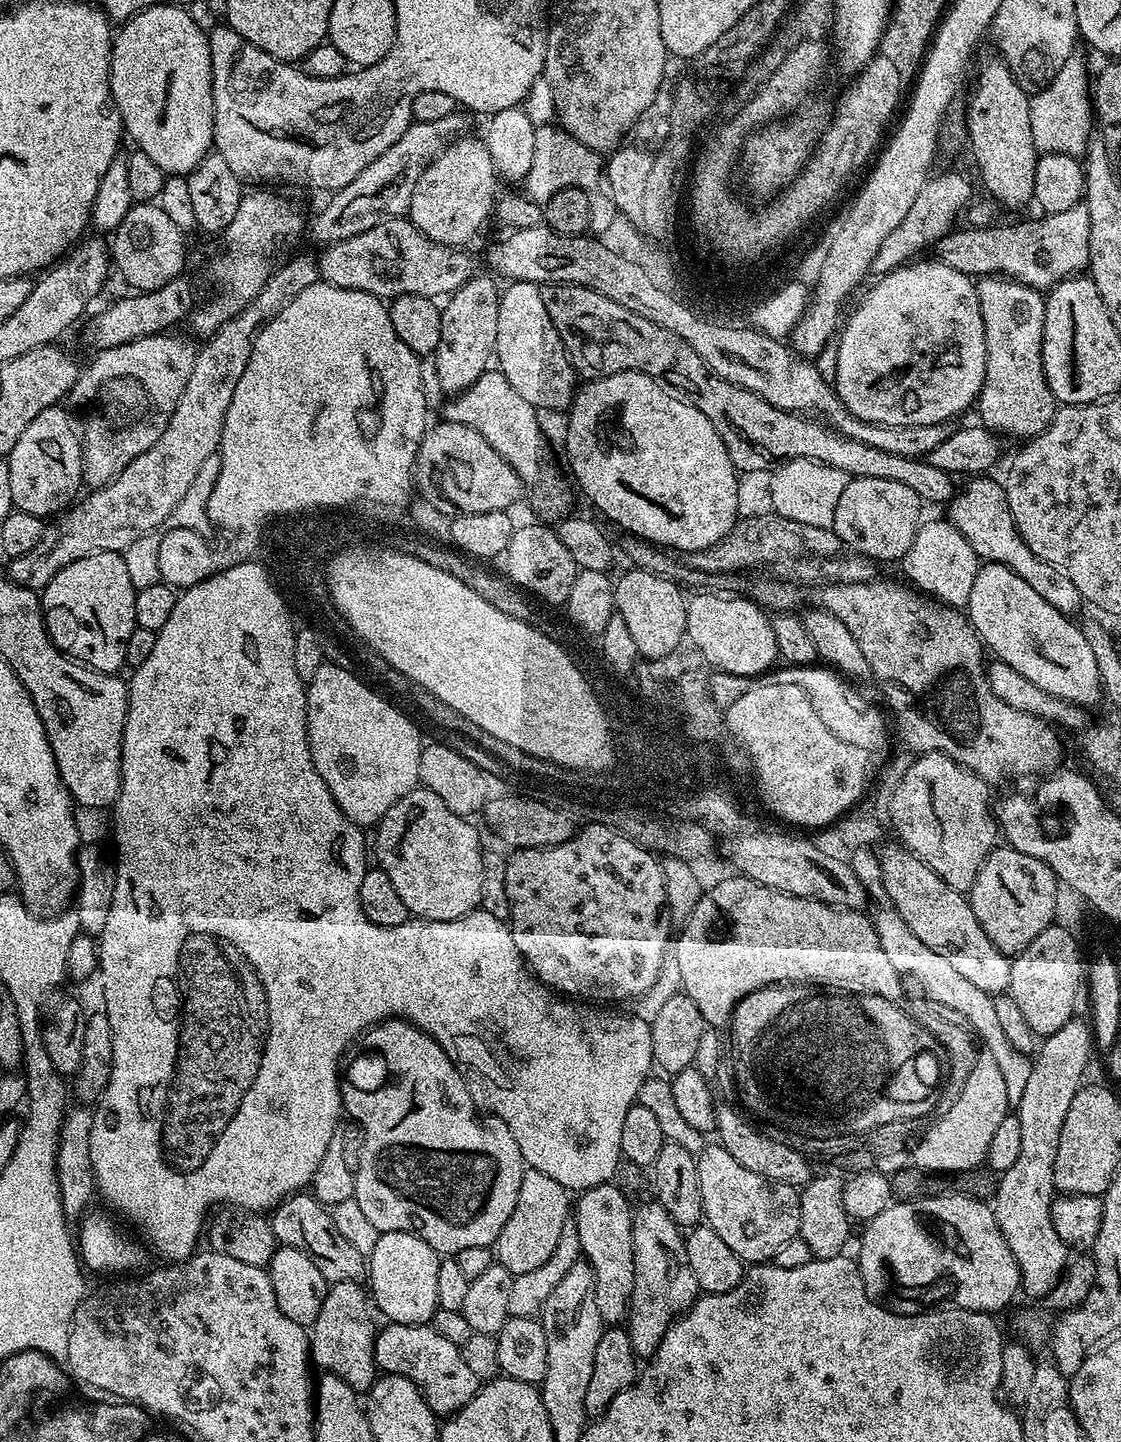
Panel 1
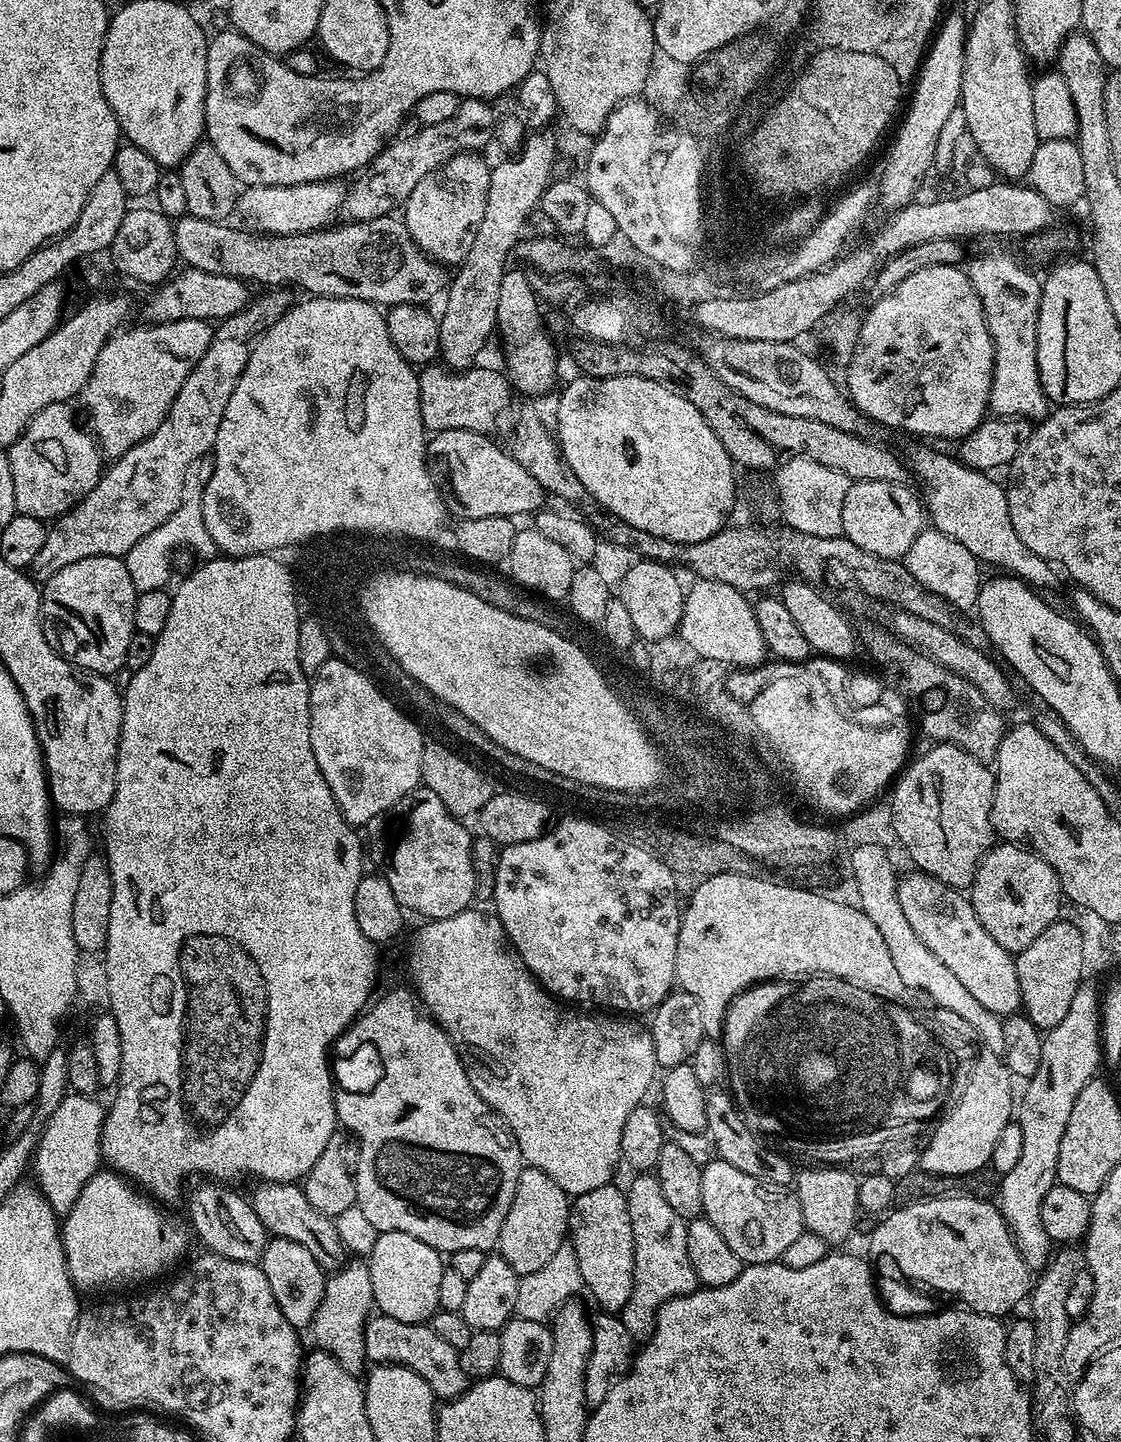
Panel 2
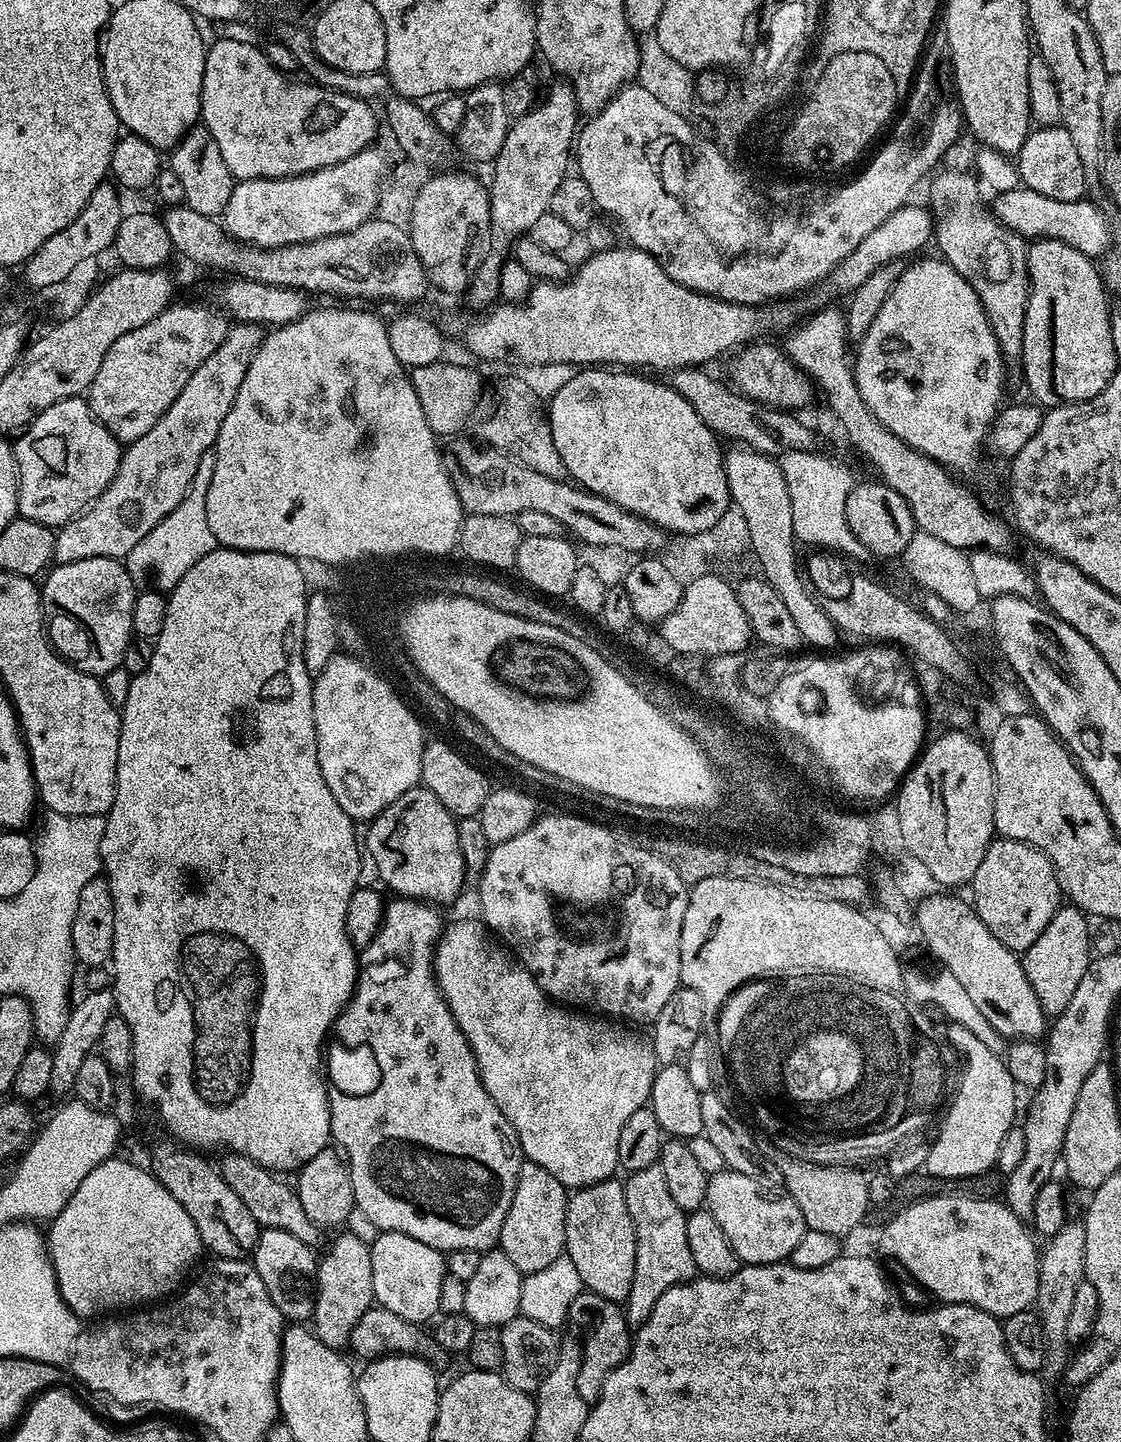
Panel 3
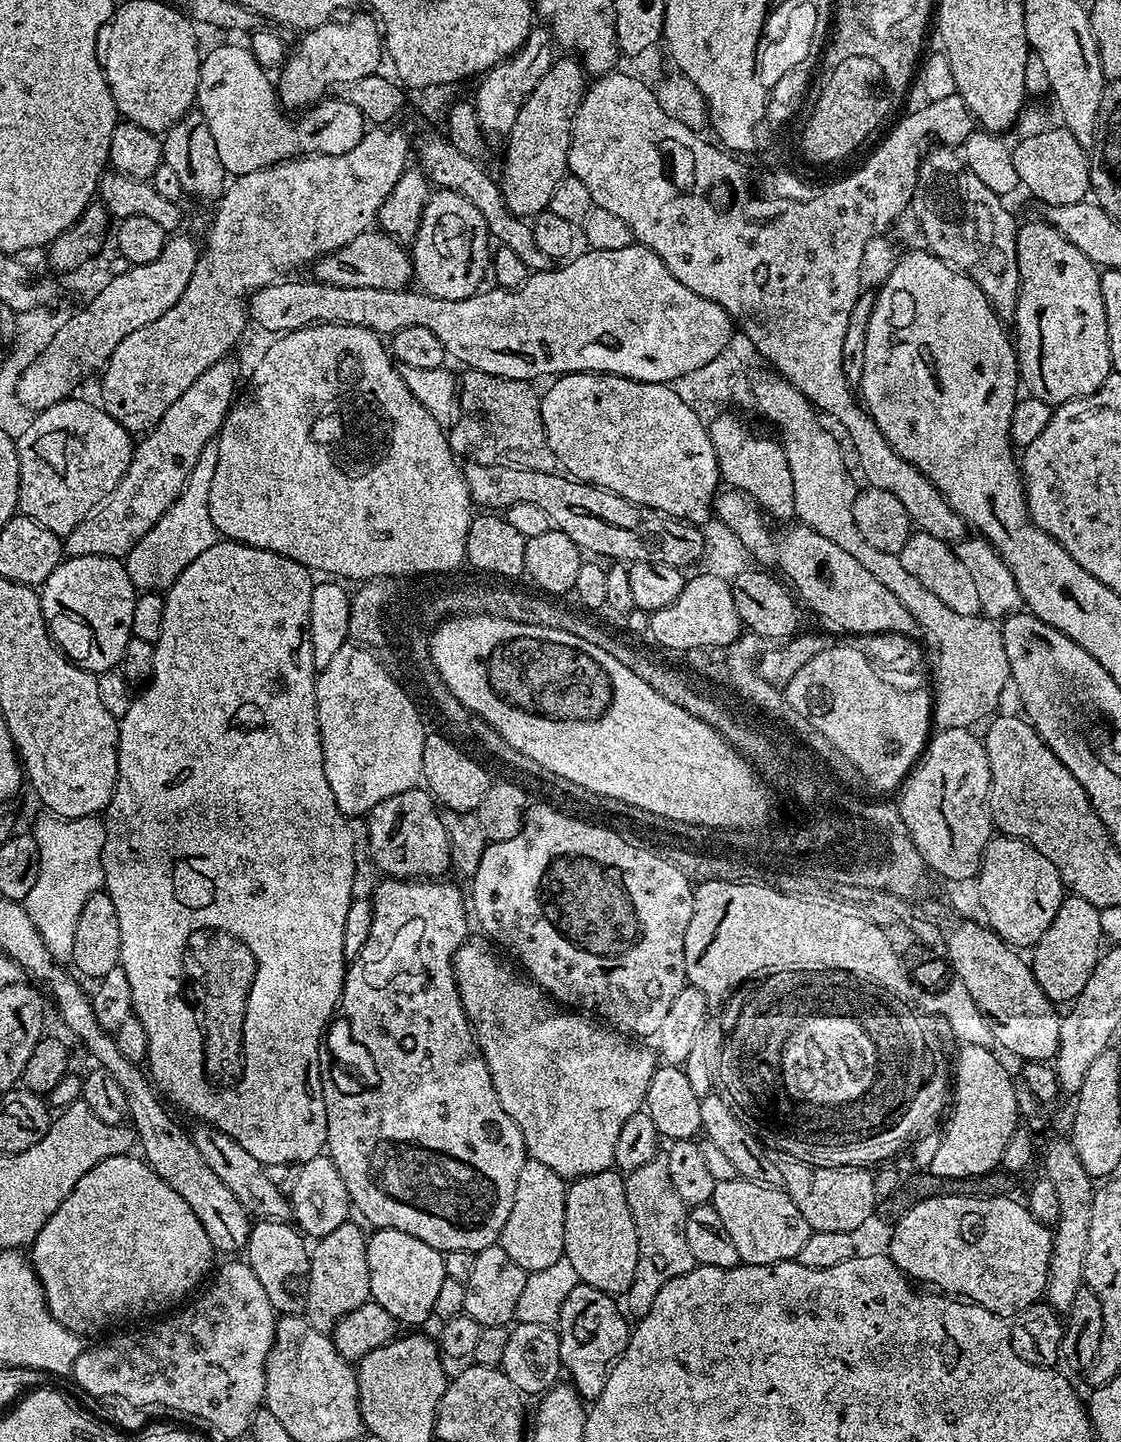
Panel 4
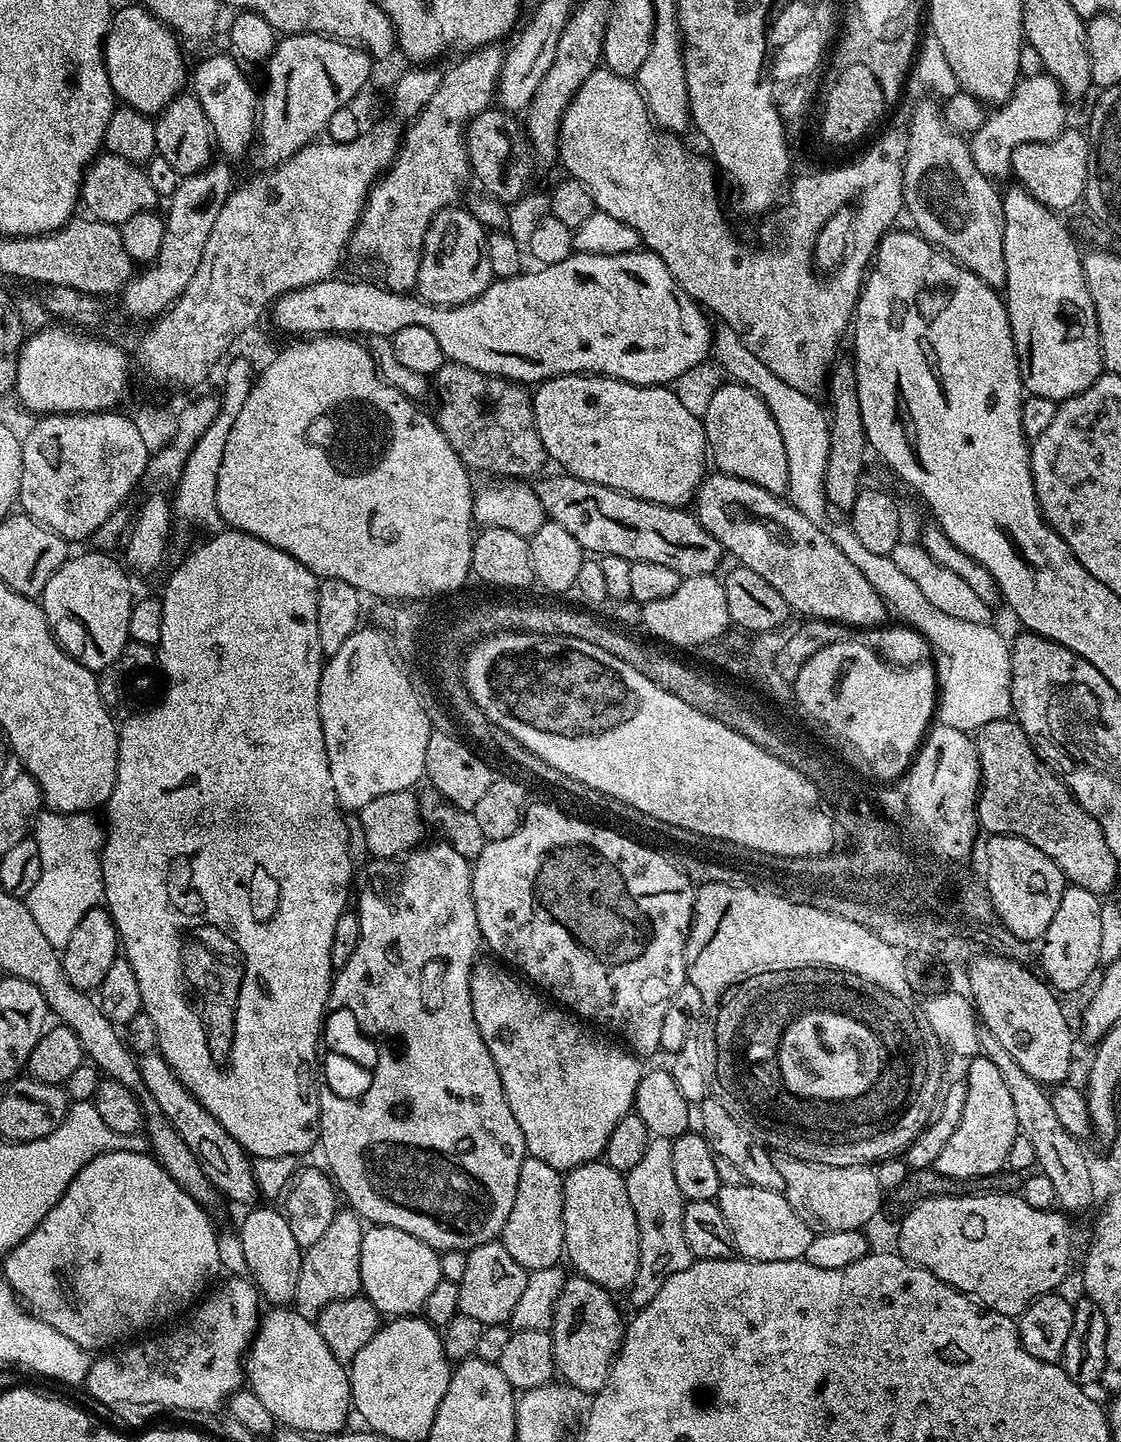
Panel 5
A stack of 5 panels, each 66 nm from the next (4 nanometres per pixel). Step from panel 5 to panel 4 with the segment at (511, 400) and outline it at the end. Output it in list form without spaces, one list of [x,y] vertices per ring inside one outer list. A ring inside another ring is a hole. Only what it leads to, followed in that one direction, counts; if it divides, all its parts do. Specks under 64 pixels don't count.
[[[472,369],[463,374],[458,394],[462,415],[451,425],[447,435],[457,457],[480,465],[509,464],[539,473],[557,471],[557,456],[545,432],[541,393],[536,392],[536,386],[531,381],[506,379]]]

